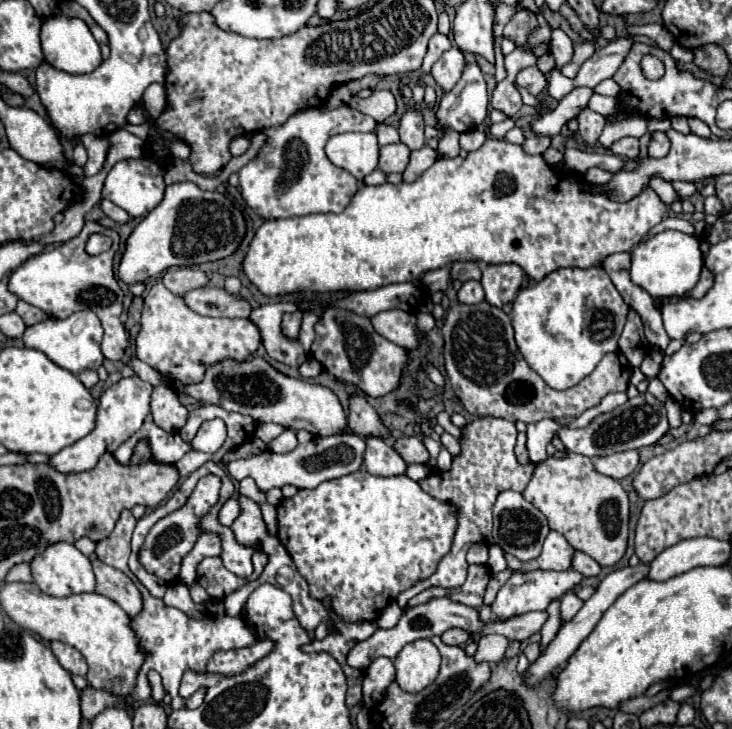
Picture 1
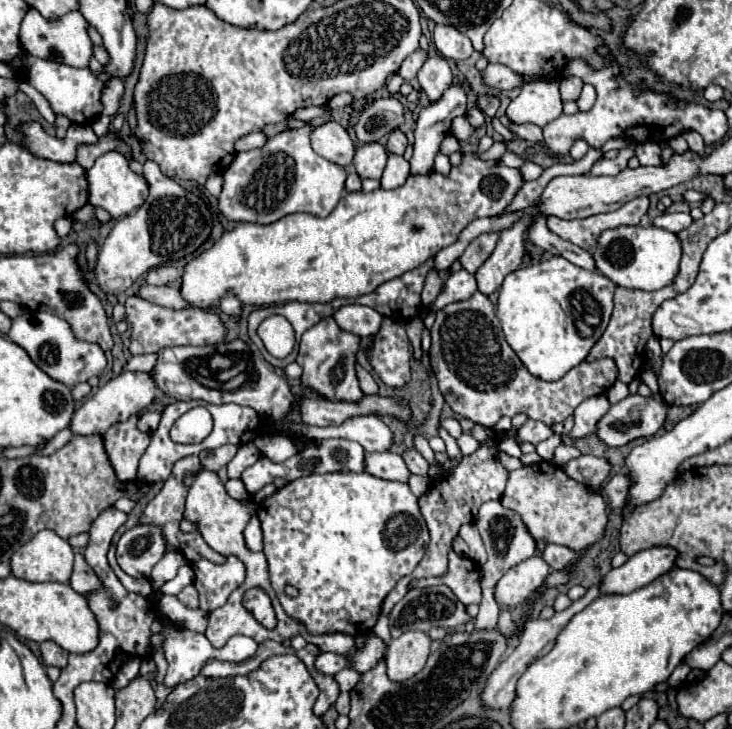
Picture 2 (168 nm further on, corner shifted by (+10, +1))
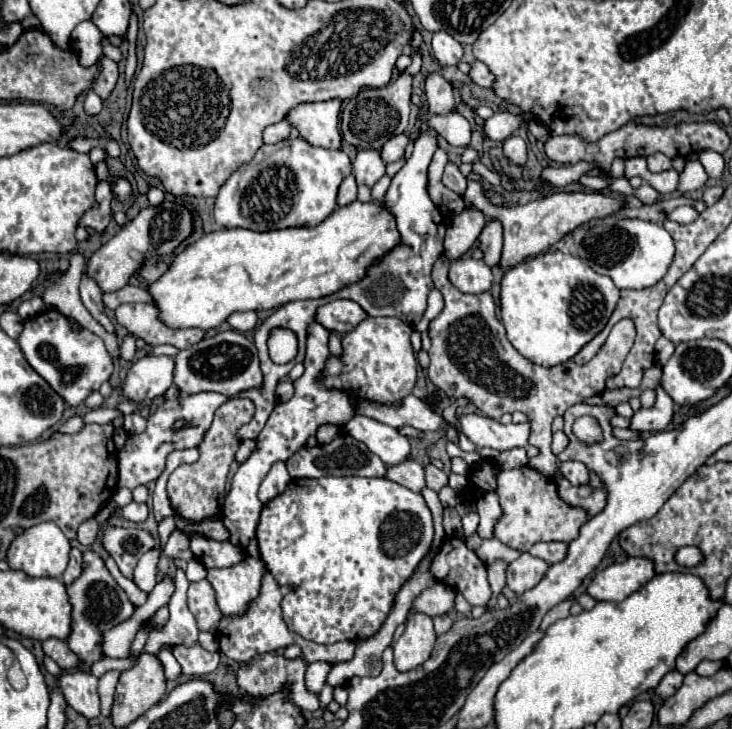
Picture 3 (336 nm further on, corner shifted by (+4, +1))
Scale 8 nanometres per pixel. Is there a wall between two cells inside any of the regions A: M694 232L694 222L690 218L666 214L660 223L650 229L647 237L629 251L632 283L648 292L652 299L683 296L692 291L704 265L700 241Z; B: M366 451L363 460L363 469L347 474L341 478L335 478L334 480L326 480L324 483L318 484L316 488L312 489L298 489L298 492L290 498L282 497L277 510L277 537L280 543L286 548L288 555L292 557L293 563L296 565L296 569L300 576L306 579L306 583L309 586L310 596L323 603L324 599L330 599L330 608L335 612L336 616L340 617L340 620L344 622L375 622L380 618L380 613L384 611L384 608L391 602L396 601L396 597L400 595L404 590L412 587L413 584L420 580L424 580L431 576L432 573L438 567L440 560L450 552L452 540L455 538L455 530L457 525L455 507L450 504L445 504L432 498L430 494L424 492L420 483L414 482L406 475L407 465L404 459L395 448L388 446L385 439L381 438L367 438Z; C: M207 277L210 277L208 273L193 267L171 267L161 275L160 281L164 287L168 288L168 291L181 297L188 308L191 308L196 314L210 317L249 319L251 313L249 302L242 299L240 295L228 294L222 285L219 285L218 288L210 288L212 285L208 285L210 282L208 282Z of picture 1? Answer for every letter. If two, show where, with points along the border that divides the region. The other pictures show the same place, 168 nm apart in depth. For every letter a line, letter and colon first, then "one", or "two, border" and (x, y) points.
A: two, border (693, 235), (675, 229), (666, 229), (647, 237)
B: two, border (363, 468), (374, 475), (404, 475)
C: two, border (208, 285), (188, 290), (181, 297)

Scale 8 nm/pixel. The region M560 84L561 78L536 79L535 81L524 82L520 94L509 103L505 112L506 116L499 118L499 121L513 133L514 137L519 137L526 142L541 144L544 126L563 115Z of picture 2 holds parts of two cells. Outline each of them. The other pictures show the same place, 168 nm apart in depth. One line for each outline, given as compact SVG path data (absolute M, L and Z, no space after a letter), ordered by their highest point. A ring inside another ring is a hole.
M561 78L524 82L520 94L509 103L505 115L514 123L535 123L544 128L563 115L560 84Z
M502 116L499 121L513 133L514 137L531 143L541 144L543 142L543 128L535 123L514 123L508 116Z

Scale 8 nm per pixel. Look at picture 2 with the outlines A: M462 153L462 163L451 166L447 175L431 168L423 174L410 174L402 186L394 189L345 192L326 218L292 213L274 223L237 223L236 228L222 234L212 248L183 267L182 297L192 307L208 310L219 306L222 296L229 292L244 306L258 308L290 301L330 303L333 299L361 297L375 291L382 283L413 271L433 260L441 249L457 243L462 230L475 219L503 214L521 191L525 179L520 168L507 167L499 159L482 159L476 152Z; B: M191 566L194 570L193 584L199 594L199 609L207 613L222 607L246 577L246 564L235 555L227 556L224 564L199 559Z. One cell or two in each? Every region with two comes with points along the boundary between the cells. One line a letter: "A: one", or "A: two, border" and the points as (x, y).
A: one
B: one

